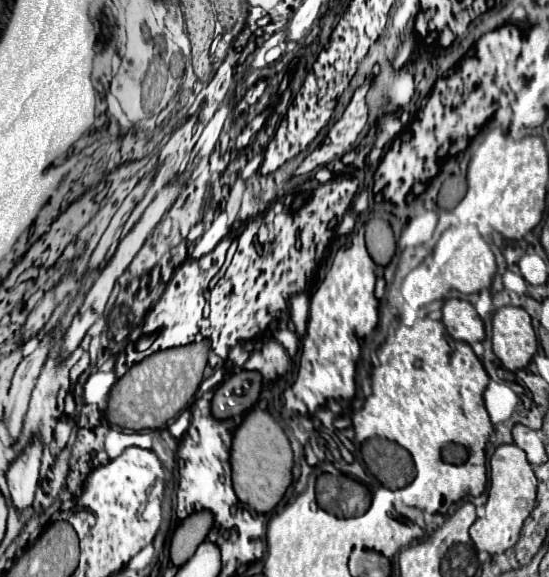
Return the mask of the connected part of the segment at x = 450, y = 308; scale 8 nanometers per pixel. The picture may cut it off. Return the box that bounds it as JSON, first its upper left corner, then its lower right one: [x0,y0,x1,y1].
[443,299,485,343]

